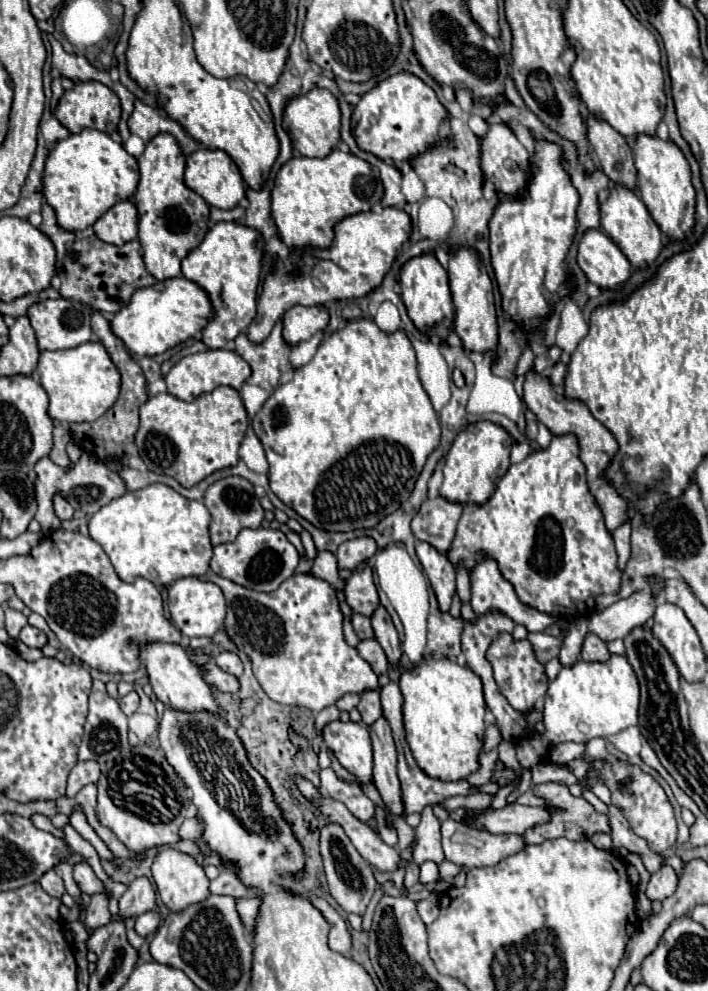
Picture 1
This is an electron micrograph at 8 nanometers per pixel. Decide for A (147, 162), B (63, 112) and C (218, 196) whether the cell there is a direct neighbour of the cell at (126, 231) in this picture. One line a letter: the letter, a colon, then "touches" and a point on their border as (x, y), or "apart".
A: touches (137, 217)
B: apart
C: apart

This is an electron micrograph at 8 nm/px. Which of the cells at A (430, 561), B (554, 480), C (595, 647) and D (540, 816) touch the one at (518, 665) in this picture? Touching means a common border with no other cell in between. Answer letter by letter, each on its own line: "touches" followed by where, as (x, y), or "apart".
A: apart
B: apart
C: apart
D: apart

